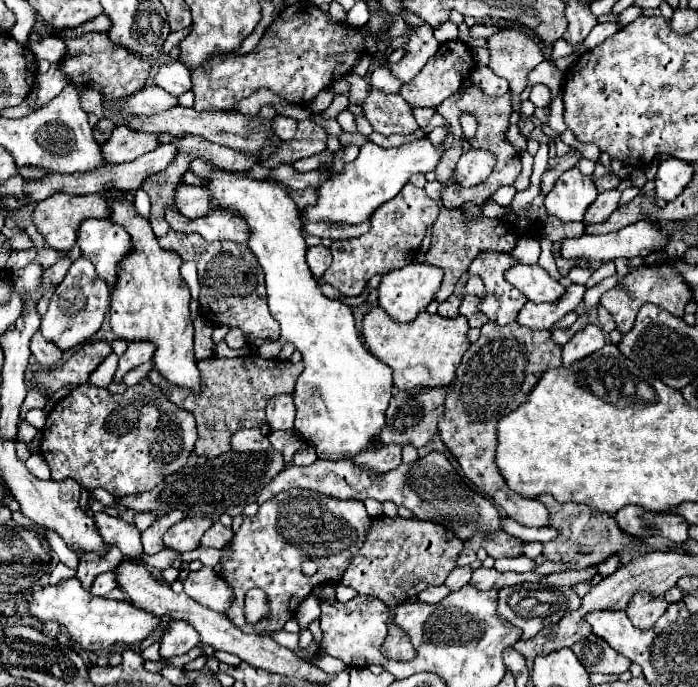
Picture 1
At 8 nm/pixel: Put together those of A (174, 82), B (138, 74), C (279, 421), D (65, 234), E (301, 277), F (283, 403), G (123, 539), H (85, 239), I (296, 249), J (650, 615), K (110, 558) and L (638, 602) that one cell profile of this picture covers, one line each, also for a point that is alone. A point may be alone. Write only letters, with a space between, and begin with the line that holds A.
A
B
C F
D
E I
G
H
J L
K

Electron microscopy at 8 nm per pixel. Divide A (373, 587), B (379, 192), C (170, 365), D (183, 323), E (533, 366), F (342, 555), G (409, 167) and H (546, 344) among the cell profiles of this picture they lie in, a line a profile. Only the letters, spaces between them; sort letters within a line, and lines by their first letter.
A
B G
C D
E H
F

